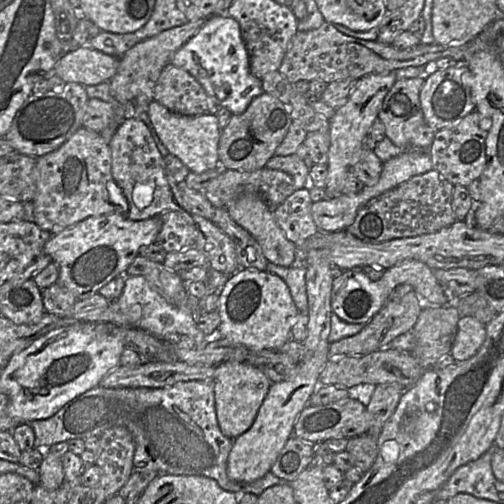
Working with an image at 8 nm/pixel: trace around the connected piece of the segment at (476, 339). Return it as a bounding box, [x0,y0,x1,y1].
[450,317,486,362]

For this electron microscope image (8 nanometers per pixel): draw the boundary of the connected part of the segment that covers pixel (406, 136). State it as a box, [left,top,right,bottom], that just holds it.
[377,76,437,150]

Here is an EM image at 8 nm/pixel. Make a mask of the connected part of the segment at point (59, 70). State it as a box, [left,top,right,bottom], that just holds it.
[54,47,119,86]

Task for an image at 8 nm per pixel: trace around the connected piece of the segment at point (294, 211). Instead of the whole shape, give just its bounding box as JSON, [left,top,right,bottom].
[273,188,320,246]

